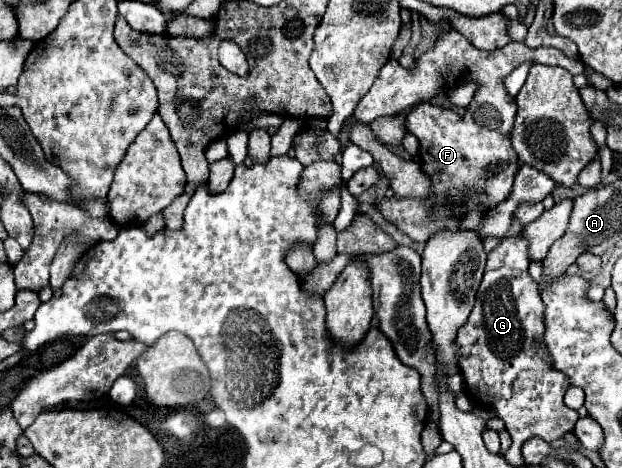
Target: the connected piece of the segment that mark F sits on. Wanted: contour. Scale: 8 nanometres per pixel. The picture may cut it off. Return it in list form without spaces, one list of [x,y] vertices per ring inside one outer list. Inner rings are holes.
[[[448,26],[440,32],[436,44],[428,52],[424,52],[414,62],[412,68],[404,68],[396,62],[396,58],[390,58],[390,62],[382,68],[370,92],[358,102],[354,116],[364,124],[370,124],[380,116],[402,114],[414,106],[406,114],[404,124],[406,130],[414,134],[420,142],[420,160],[422,160],[420,168],[426,174],[436,176],[432,178],[432,192],[424,200],[398,198],[398,196],[376,200],[376,208],[380,208],[382,214],[388,220],[392,220],[402,232],[406,232],[412,240],[426,242],[434,232],[442,228],[458,230],[460,228],[458,216],[474,210],[476,206],[492,208],[484,224],[478,228],[478,234],[482,238],[484,236],[502,238],[506,236],[506,230],[512,222],[512,212],[520,202],[544,200],[544,196],[548,196],[556,188],[556,182],[548,178],[544,172],[534,170],[532,166],[526,164],[520,168],[518,156],[510,146],[508,134],[514,124],[516,102],[510,94],[506,94],[504,78],[524,62],[562,66],[572,76],[582,74],[584,70],[580,58],[568,58],[560,50],[544,46],[530,50],[524,42],[508,42],[504,48],[484,52],[472,46],[458,30]],[[464,84],[476,84],[476,94],[472,102],[466,106],[462,118],[450,108],[440,108],[426,102],[438,94],[450,94],[452,90]],[[512,184],[514,190],[510,194]],[[502,198],[506,200],[502,202]]]

